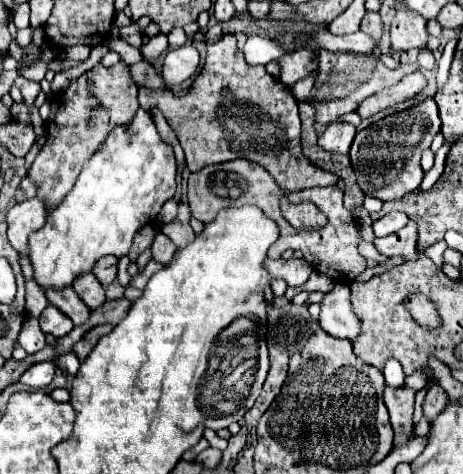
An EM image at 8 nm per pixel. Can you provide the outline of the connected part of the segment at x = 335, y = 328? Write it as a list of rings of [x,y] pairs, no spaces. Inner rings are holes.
[[[336,284],[334,290],[324,296],[320,326],[334,338],[346,338],[354,342],[360,336],[362,322],[352,310],[350,288],[346,284]]]

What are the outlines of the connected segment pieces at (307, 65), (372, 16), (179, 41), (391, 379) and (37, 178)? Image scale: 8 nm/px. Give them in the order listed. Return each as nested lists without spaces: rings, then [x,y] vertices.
[[[298,50],[298,52],[284,54],[282,58],[278,58],[276,64],[280,68],[280,80],[284,84],[292,86],[296,80],[307,76],[308,73],[310,74],[316,67],[316,64],[318,65],[318,54],[319,52],[316,50]]]
[[[368,12],[364,18],[362,18],[362,24],[360,24],[360,30],[374,36],[376,40],[380,40],[382,36],[382,20],[380,20],[380,12]]]
[[[174,28],[174,30],[170,30],[168,40],[170,40],[170,48],[178,48],[188,42],[188,34],[184,32],[184,28]]]
[[[388,358],[388,362],[384,364],[384,370],[382,370],[382,374],[384,374],[384,378],[386,378],[386,384],[388,386],[392,386],[392,388],[400,388],[400,386],[404,386],[404,372],[402,372],[402,366],[400,366],[400,362],[396,360],[396,358]]]
[[[118,62],[110,68],[96,64],[92,70],[72,80],[64,92],[52,96],[48,140],[28,172],[28,178],[36,184],[36,196],[46,204],[46,212],[52,212],[72,190],[84,162],[98,150],[110,130],[134,116],[138,110],[136,94],[138,86],[130,76],[130,66]]]

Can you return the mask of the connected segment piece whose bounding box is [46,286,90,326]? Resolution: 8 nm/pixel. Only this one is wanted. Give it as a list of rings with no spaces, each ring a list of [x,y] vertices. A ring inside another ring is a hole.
[[[64,286],[60,290],[48,288],[46,298],[50,304],[54,304],[58,310],[62,310],[76,326],[80,326],[88,320],[90,308],[86,308],[86,304],[82,304],[82,300],[78,298],[78,294],[74,292],[72,286]]]

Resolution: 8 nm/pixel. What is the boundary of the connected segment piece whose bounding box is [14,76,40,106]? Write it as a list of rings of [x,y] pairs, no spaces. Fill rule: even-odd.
[[[18,76],[18,78],[14,80],[14,86],[24,94],[26,106],[30,106],[30,104],[36,100],[38,92],[40,92],[40,84],[36,84],[36,82],[32,82],[32,80],[26,80],[24,76]]]

